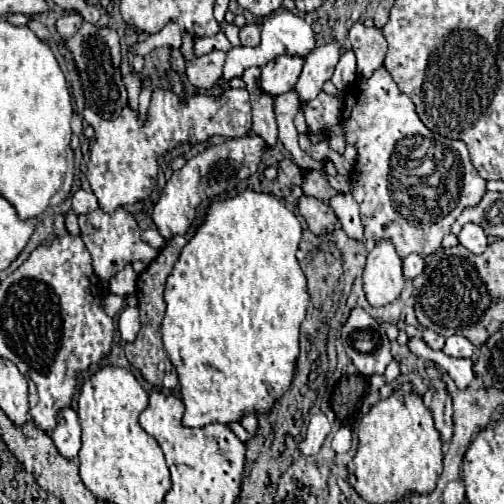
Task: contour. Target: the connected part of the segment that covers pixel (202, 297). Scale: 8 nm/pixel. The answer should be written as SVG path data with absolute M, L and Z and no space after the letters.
M244 191L238 193L232 199L220 201L220 203L212 203L208 209L208 217L206 221L198 227L194 239L188 241L188 245L182 249L178 263L174 265L172 273L168 275L166 281L166 291L164 291L164 299L166 299L166 315L162 321L162 341L164 341L164 351L168 353L176 373L178 373L178 381L180 381L180 391L182 391L182 401L186 405L182 423L186 427L204 427L210 423L236 423L240 421L246 413L270 413L274 403L286 393L286 389L292 383L294 377L294 367L296 367L296 359L300 353L298 347L298 331L300 331L300 323L304 321L306 315L306 307L310 303L310 295L308 295L308 287L306 287L306 275L302 273L298 259L296 259L296 251L298 251L298 243L302 239L302 227L298 217L288 211L274 195L268 193L256 193L256 191Z

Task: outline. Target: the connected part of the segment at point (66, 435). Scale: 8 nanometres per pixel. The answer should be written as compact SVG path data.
M74 409L60 411L58 425L50 437L62 457L74 459L78 455L82 441L80 441L80 421L78 421L78 415Z

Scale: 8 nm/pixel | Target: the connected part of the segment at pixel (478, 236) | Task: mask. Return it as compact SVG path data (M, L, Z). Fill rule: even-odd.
M468 223L462 227L462 231L458 233L458 241L474 255L480 255L488 245L482 227L476 227L474 223Z

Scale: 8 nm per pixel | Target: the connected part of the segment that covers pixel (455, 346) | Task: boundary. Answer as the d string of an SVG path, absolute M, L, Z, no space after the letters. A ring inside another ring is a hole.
M452 335L446 339L446 345L442 349L450 357L472 357L474 355L474 345L468 343L462 335Z

